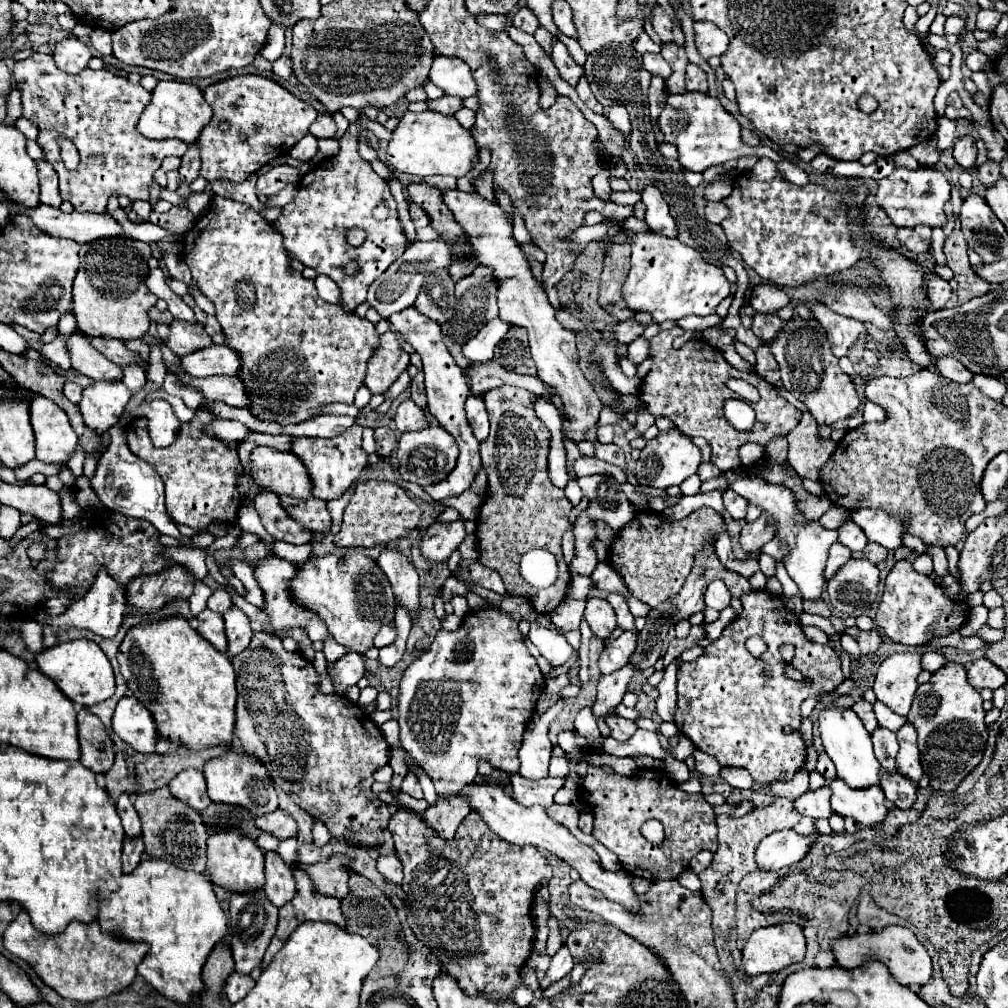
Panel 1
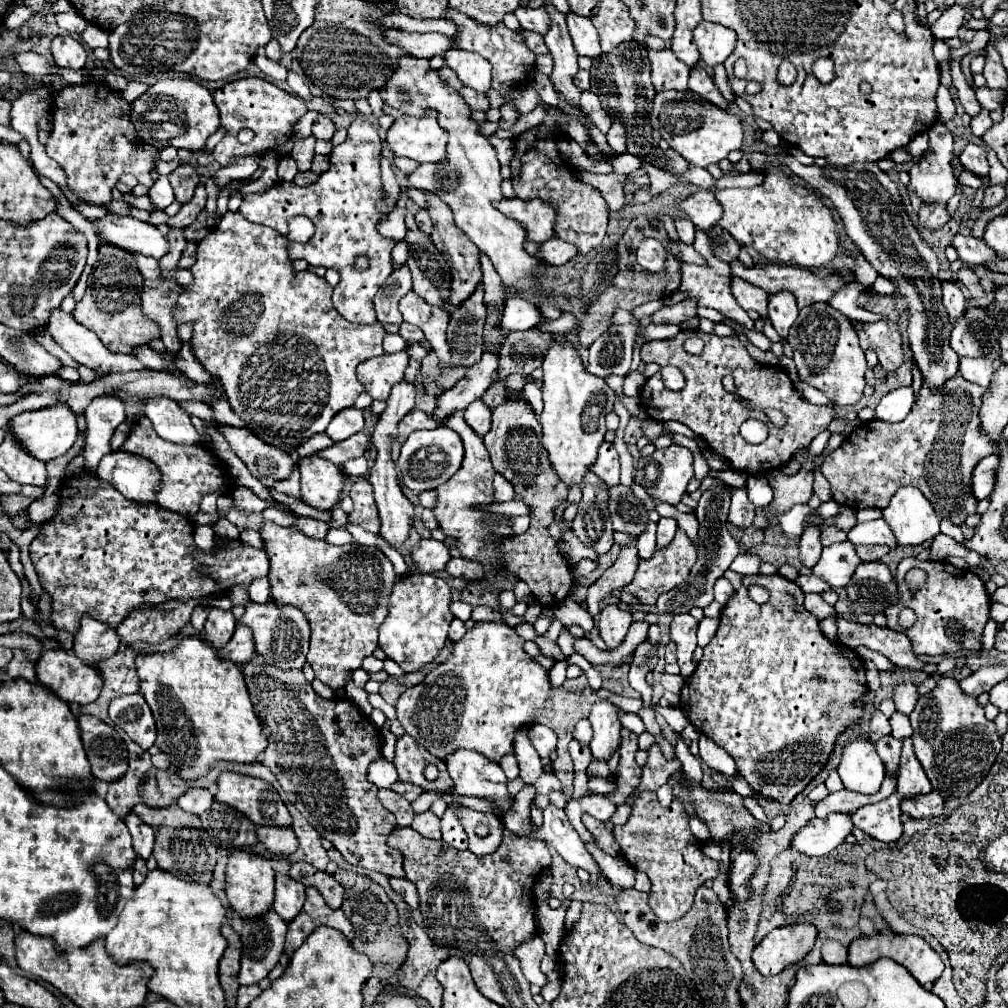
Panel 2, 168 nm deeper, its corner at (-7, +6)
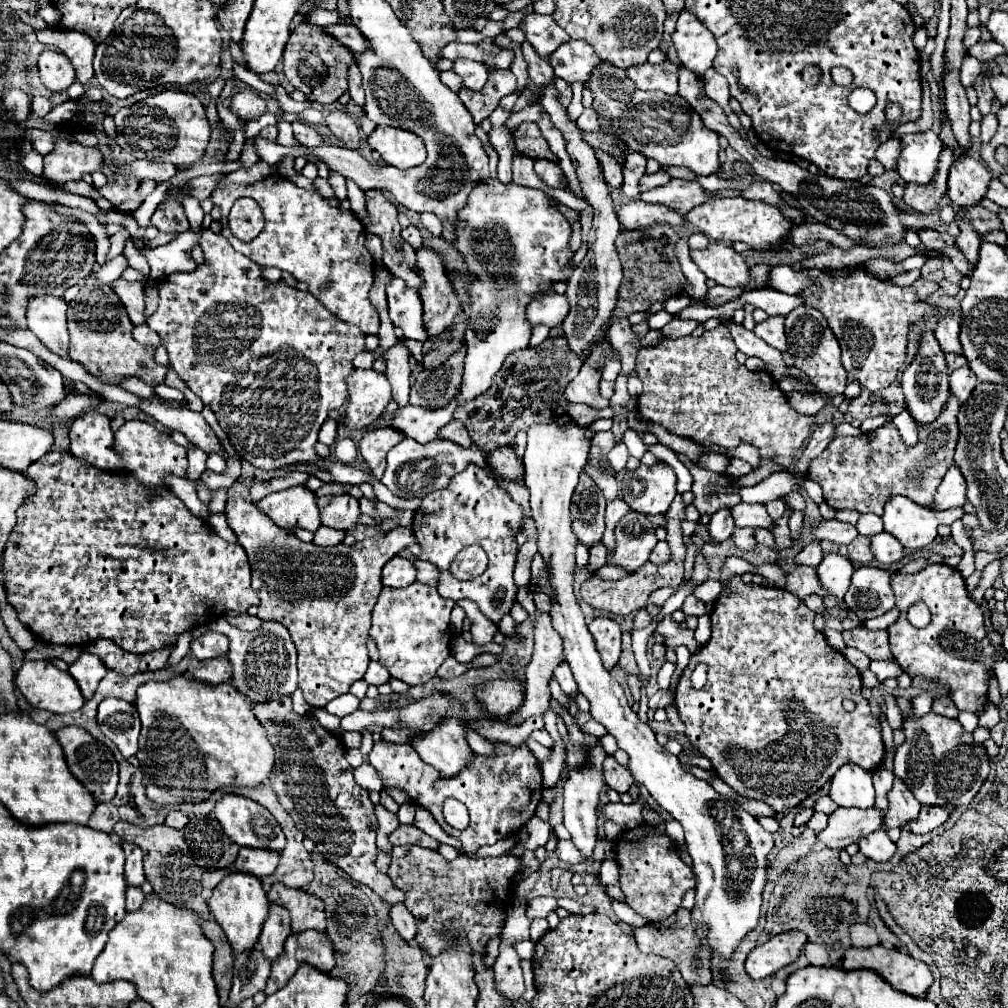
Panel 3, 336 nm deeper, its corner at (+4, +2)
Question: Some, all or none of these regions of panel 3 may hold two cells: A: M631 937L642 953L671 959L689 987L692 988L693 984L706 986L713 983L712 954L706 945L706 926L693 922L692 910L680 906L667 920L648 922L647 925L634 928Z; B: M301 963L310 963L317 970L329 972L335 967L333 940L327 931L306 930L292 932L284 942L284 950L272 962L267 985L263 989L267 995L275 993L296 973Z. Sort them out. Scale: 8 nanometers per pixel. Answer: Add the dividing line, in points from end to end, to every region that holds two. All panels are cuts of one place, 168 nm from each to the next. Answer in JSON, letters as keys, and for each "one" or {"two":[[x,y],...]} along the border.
{"A":"one","B":"one"}

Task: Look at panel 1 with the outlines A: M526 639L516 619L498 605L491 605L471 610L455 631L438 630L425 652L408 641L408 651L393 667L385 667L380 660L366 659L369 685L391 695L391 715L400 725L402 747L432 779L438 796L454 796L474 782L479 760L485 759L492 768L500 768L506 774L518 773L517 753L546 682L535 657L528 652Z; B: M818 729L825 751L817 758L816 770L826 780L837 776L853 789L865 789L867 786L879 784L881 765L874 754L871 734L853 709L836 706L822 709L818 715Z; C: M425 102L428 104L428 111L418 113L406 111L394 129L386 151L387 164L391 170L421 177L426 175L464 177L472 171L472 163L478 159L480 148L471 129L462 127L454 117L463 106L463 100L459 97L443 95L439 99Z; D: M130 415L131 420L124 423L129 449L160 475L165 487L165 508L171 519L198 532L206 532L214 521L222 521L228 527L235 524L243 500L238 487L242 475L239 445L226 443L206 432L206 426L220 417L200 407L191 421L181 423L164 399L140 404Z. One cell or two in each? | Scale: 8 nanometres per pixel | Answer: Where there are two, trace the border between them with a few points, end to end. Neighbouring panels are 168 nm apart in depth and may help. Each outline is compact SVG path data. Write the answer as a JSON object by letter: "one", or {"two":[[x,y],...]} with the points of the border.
{"A":{"two":[[423,652],[401,674],[396,707],[398,712],[397,718]]},"B":{"two":[[825,751],[835,767],[837,775]]},"C":{"two":[[428,110],[441,113],[453,116]]},"D":{"two":[[132,417],[145,418],[146,430],[156,446],[169,444],[181,423]]}}

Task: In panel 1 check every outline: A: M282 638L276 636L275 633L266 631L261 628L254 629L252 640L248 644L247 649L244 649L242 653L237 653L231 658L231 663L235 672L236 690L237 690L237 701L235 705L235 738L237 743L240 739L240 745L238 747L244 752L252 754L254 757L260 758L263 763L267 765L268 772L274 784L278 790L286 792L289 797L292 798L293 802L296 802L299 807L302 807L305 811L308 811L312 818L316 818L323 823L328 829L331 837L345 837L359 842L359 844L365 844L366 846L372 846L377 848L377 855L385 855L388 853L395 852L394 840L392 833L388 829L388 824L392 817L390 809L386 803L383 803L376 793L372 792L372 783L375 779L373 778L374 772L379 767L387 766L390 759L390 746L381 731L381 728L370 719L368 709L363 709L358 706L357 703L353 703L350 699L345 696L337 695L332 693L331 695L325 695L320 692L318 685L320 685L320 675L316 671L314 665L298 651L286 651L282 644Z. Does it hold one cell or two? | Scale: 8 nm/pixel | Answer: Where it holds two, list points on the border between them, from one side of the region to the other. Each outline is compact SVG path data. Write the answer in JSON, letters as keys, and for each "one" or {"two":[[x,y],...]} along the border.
{"A":"one"}

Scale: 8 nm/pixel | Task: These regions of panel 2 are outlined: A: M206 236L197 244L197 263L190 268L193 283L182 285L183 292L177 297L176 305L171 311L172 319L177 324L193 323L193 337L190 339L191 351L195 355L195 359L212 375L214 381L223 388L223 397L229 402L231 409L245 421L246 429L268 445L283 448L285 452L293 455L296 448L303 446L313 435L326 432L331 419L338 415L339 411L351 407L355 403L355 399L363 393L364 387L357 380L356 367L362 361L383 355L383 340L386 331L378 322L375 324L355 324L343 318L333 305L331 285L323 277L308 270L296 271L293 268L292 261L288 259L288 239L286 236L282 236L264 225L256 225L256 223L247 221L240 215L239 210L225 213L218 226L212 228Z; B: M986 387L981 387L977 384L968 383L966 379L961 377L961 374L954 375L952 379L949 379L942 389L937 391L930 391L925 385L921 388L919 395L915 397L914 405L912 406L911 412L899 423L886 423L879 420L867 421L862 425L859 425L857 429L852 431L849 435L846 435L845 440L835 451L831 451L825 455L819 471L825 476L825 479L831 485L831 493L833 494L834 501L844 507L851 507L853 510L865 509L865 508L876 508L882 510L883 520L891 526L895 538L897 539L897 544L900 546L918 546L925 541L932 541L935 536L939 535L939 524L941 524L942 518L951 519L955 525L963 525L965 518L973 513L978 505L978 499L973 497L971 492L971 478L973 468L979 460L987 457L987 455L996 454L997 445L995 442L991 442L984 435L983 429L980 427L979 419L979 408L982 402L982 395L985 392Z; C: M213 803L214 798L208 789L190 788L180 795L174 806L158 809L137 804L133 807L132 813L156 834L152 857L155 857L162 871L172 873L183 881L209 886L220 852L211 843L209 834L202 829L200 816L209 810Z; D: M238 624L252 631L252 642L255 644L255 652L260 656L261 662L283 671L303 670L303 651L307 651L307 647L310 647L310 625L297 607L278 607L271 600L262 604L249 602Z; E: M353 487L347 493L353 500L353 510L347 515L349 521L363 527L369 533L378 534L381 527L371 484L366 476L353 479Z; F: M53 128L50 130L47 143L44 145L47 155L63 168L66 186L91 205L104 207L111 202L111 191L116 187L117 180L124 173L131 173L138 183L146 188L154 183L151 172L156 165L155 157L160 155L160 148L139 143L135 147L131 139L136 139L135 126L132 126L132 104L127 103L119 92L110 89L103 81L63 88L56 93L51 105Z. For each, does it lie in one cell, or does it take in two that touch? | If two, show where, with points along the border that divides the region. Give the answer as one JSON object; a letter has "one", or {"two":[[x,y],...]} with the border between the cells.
{"A":"one","B":{"two":[[881,509],[888,504],[892,495],[901,486],[911,484],[924,496],[941,518]]},"C":{"two":[[176,803],[182,810],[199,818]]},"D":"one","E":"one","F":"one"}

